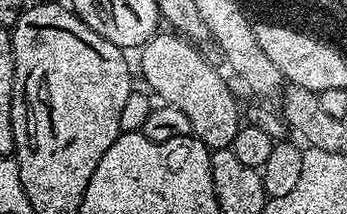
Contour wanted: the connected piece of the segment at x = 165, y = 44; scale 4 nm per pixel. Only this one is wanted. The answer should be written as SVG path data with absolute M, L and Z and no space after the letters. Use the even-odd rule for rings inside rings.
M157 33L139 48L138 75L156 90L155 98L161 104L180 110L190 117L190 129L209 149L231 148L234 137L242 125L242 107L236 104L236 95L228 83L195 51L191 42L177 34Z

